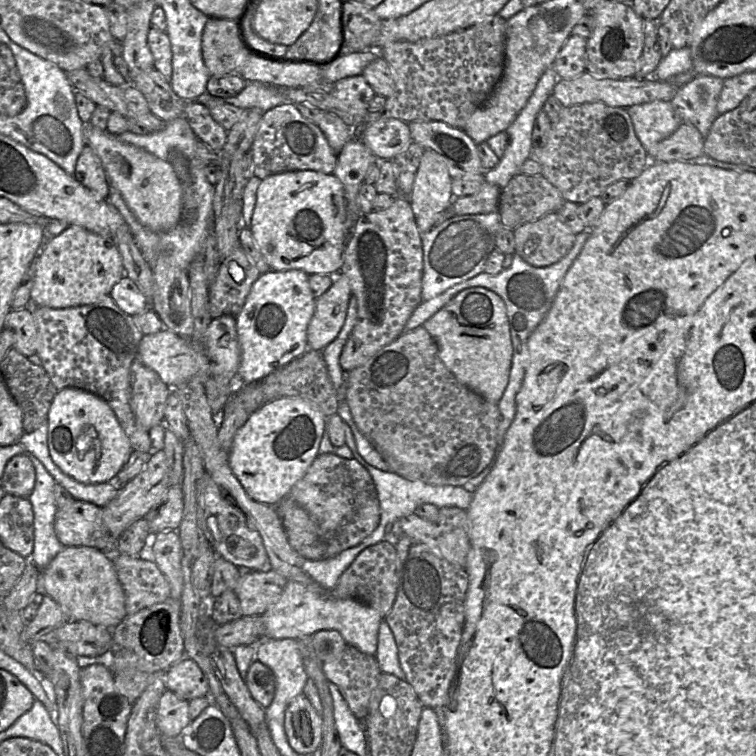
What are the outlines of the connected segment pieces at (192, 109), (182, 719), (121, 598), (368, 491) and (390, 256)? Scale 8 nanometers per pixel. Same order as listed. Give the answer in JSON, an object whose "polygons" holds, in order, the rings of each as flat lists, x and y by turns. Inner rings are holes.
{"polygons":[[[195,100,187,102,185,116,193,132,210,150,222,149,227,131,213,119,206,105]],[[166,690,157,703,155,718,156,726,162,735,179,738,191,721,188,701]],[[64,547,40,570,38,593,53,598,68,613,70,620,87,621,113,629,126,617,126,597,113,563,114,555,88,547]],[[334,453,318,455,303,477,293,485,288,496,308,513,317,530,317,544,297,551,308,560,332,558,357,546,380,522,380,506,373,479,354,458,343,458]],[[402,195,395,196,393,204,383,211,373,211,367,214,362,214,348,236,348,240,344,252,344,261,340,268,341,276,345,276,350,283,352,294,356,296,358,305,358,319,355,328,352,331,346,345,344,346,343,352,340,357,340,365,345,373,361,366,367,360,369,360,376,352,383,347,389,345,391,342,396,340,405,331,405,325,413,313,413,311,422,303,422,277,423,277,423,247,422,247,422,234,420,233,418,226,415,221,415,217,411,208,409,197]]]}

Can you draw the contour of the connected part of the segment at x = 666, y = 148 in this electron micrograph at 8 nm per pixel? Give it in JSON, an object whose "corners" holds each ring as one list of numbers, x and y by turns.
{"corners":[[681,124,675,132,647,151,651,162,688,162,704,155,705,138,691,124]]}

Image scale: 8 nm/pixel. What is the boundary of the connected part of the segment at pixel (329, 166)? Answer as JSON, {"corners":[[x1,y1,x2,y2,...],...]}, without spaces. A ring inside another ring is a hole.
{"corners":[[293,103,281,104,263,112,251,152,253,175,260,179,300,170,333,174,338,161,338,154,331,148,321,129,306,119]]}

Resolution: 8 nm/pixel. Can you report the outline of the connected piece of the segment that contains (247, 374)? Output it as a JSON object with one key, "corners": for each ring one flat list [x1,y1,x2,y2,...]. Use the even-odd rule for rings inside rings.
{"corners":[[270,270,252,285,242,311,236,317,241,349,237,378,244,384,265,379,309,349,307,329,316,306,309,277,302,270]]}

